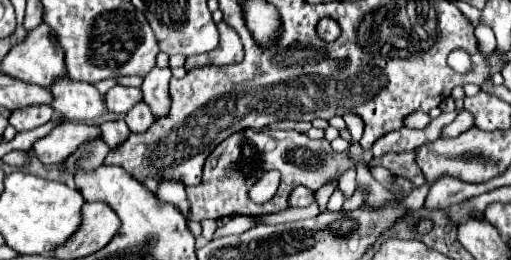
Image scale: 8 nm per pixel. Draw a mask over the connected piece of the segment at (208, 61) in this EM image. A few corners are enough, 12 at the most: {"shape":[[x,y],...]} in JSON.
{"shape":[[218,23],[220,45],[188,57],[186,71],[204,65],[232,65],[244,59],[236,31]]}

